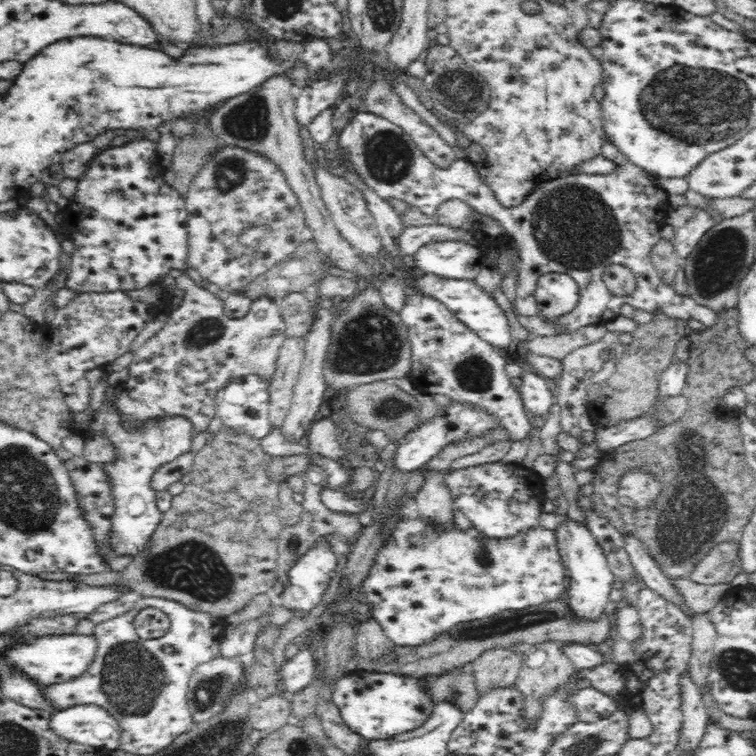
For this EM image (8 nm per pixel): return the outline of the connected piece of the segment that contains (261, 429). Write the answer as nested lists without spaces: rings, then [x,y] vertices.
[[[262,376],[231,380],[217,392],[216,414],[225,428],[237,430],[254,438],[264,438],[271,426],[268,422],[269,382]]]

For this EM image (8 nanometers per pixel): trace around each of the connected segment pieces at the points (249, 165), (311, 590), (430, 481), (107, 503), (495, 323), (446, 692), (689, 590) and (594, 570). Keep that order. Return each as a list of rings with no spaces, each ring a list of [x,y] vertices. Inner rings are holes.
[[[223,145],[211,155],[184,198],[189,214],[188,267],[194,268],[206,282],[216,284],[224,294],[240,291],[278,262],[298,253],[302,248],[302,232],[308,232],[304,211],[282,170],[266,157],[240,146]]]
[[[321,537],[286,574],[290,585],[280,595],[282,606],[308,613],[316,608],[331,581],[330,574],[337,567],[336,559],[330,543]]]
[[[428,470],[422,488],[414,498],[418,514],[423,520],[437,524],[437,528],[452,529],[454,524],[454,506],[449,488],[445,485],[447,470]]]
[[[96,464],[88,468],[70,471],[76,493],[76,501],[82,507],[84,519],[90,523],[96,542],[104,542],[111,532],[111,518],[114,514],[112,483],[106,471]]]
[[[417,273],[414,289],[422,295],[430,295],[448,307],[450,312],[458,317],[471,331],[482,340],[498,349],[506,349],[515,340],[515,335],[508,324],[506,312],[494,301],[494,297],[476,284],[473,280],[446,280],[438,275]]]
[[[470,666],[458,668],[442,676],[432,676],[435,674],[426,674],[421,678],[432,702],[450,702],[458,706],[464,714],[474,708],[480,697]]]
[[[688,577],[672,580],[673,586],[682,596],[686,607],[695,614],[708,613],[724,600],[724,595],[731,590],[727,584],[698,584]]]
[[[566,517],[566,521],[555,531],[557,547],[562,557],[565,577],[570,579],[568,588],[568,607],[574,613],[576,619],[596,620],[600,619],[606,610],[610,593],[617,581],[608,565],[605,552],[597,540],[594,540],[586,524],[576,523],[575,520]]]

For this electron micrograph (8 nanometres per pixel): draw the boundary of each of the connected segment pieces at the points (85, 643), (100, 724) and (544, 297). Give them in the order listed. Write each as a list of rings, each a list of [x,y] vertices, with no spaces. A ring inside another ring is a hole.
[[[67,634],[63,636],[44,636],[41,638],[32,637],[26,644],[14,644],[14,648],[8,648],[2,652],[8,658],[8,665],[14,671],[20,671],[26,679],[36,681],[42,685],[53,685],[74,676],[82,676],[86,668],[92,664],[98,644],[96,638],[86,634]]]
[[[82,704],[52,713],[50,729],[62,739],[109,750],[120,749],[120,727],[108,710]]]
[[[552,272],[538,278],[533,296],[540,309],[540,318],[554,322],[577,305],[580,289],[571,276]]]

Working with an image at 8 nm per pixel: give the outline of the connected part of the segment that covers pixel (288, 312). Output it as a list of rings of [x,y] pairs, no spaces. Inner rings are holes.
[[[290,293],[277,301],[285,322],[285,336],[306,336],[314,324],[315,301],[303,293]]]

